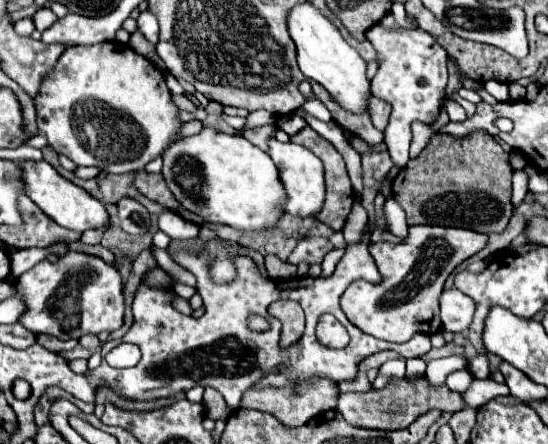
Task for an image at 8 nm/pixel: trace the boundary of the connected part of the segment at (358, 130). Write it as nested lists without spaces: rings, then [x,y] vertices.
[[[310,81],[310,83],[312,83],[311,86],[313,91],[315,91],[315,95],[317,95],[319,99],[323,99],[325,107],[327,107],[327,109],[331,111],[331,115],[333,115],[333,121],[335,121],[337,125],[341,125],[341,129],[345,129],[345,131],[349,131],[351,135],[363,139],[369,147],[375,147],[375,145],[379,145],[379,143],[383,141],[383,133],[373,127],[371,119],[369,119],[369,113],[363,113],[363,115],[347,113],[345,109],[341,109],[341,107],[329,97],[329,93],[325,91],[322,85],[319,85],[319,83],[315,81]]]

